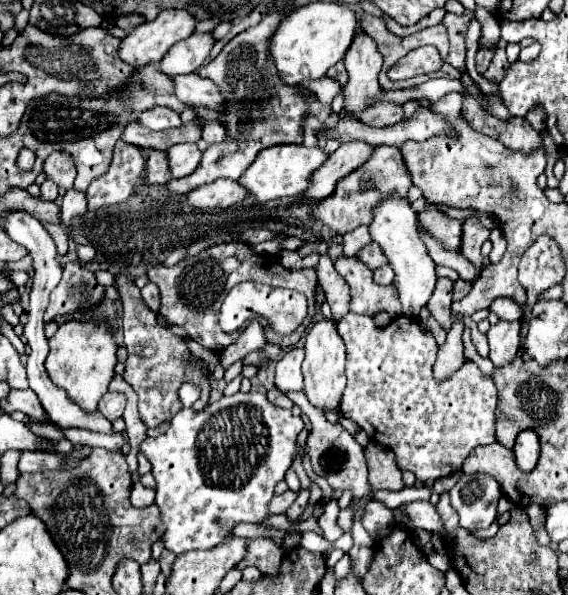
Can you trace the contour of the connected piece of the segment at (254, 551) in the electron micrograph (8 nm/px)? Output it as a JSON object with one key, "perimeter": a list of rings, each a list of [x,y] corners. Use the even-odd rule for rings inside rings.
{"perimeter":[[[254,539],[248,541],[246,557],[238,563],[238,569],[254,565],[262,571],[262,575],[276,577],[282,563],[282,549],[272,539]]]}

